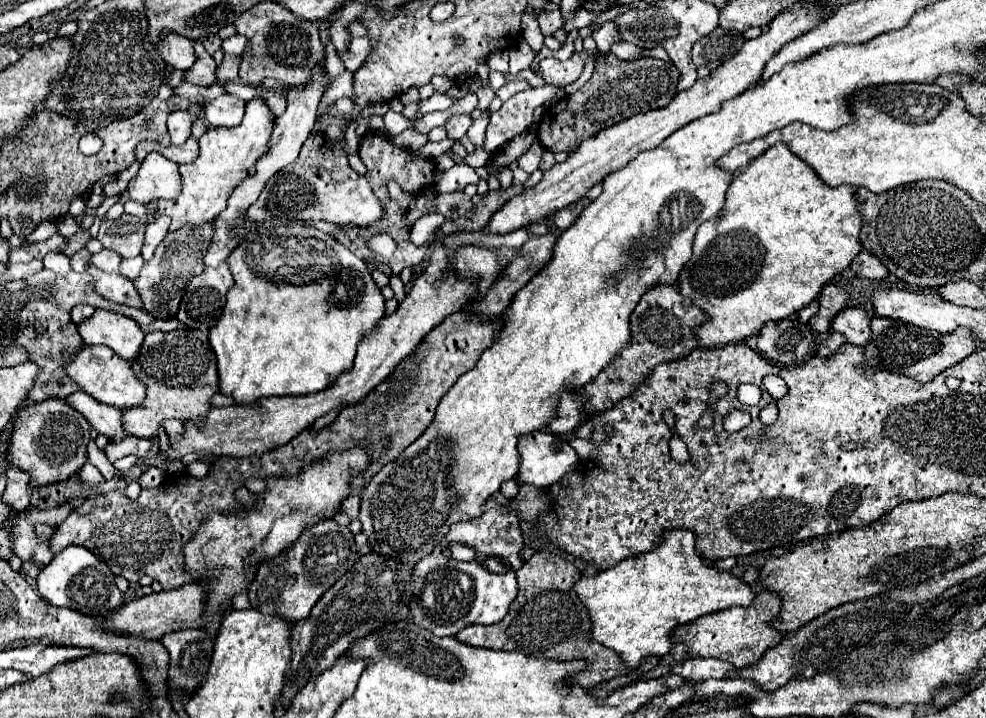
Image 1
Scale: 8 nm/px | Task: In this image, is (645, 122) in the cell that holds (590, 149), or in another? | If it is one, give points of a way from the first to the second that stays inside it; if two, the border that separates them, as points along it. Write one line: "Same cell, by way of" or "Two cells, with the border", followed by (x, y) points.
Same cell, by way of (617, 136)

